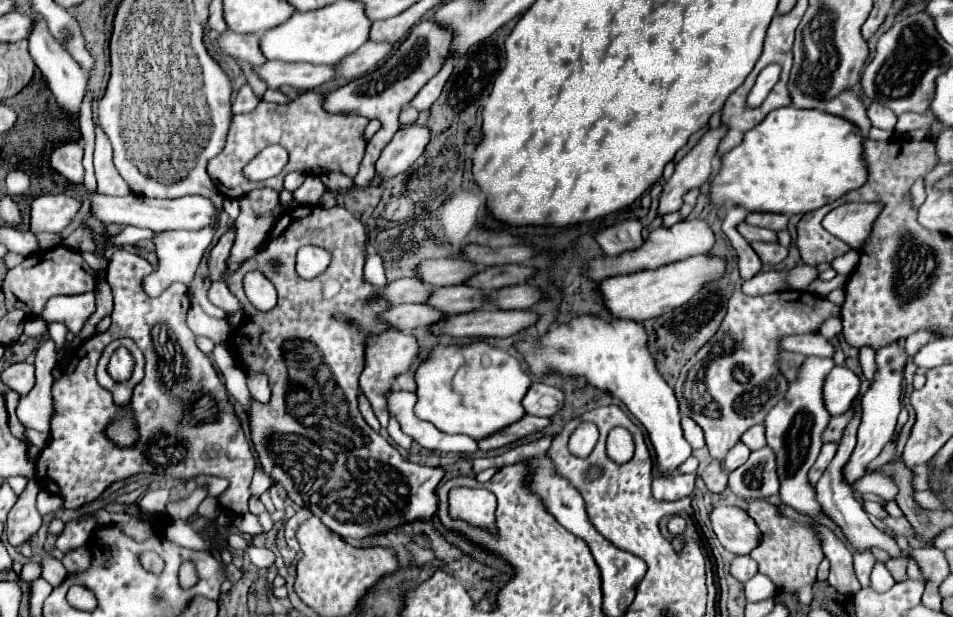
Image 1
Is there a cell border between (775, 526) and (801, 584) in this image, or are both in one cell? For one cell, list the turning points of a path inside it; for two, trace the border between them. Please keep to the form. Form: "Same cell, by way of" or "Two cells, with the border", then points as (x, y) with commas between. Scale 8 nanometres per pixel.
Same cell, by way of (793, 547), (799, 580)

